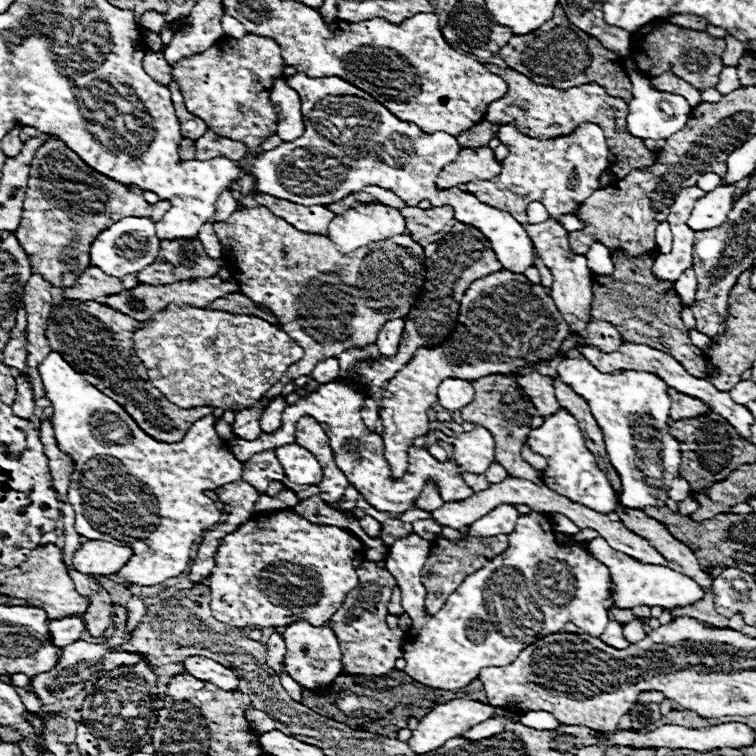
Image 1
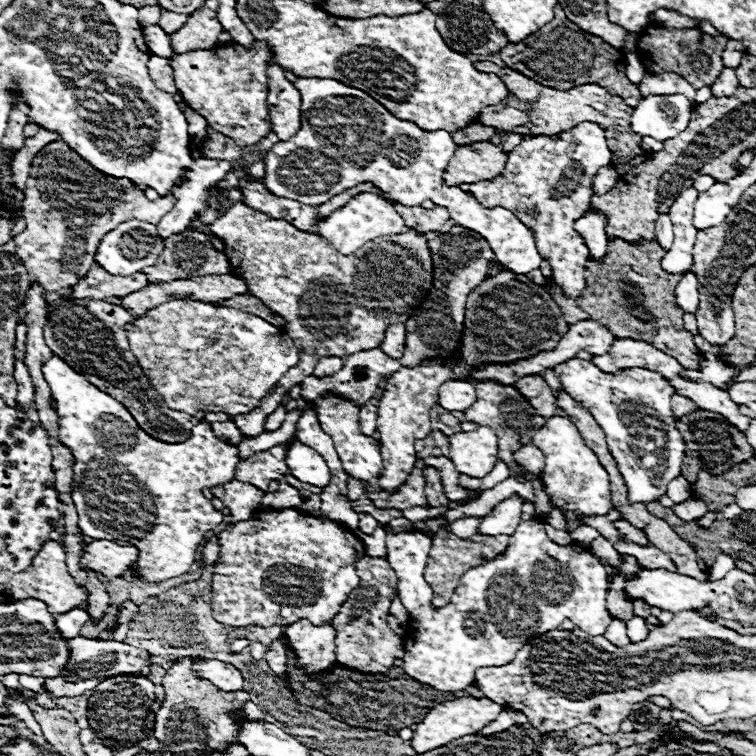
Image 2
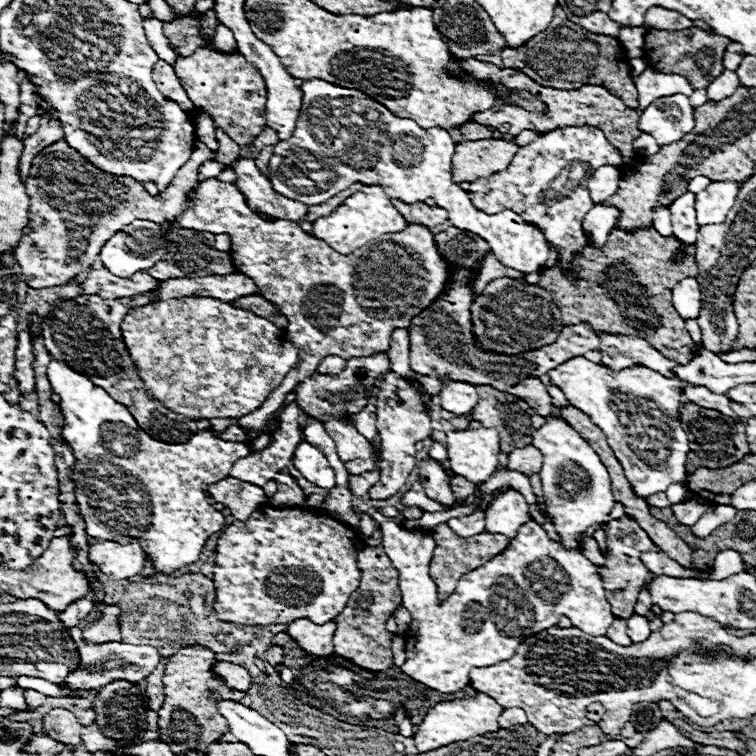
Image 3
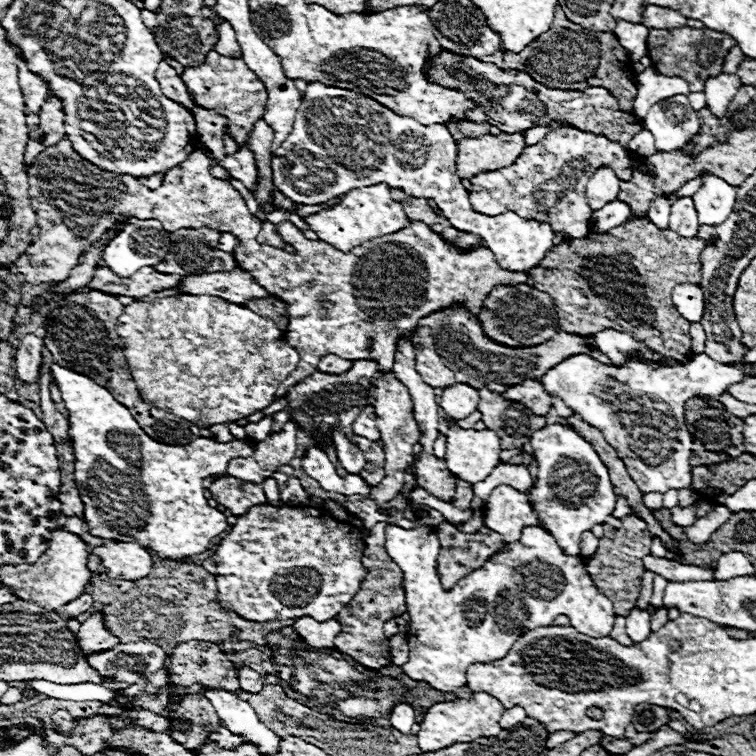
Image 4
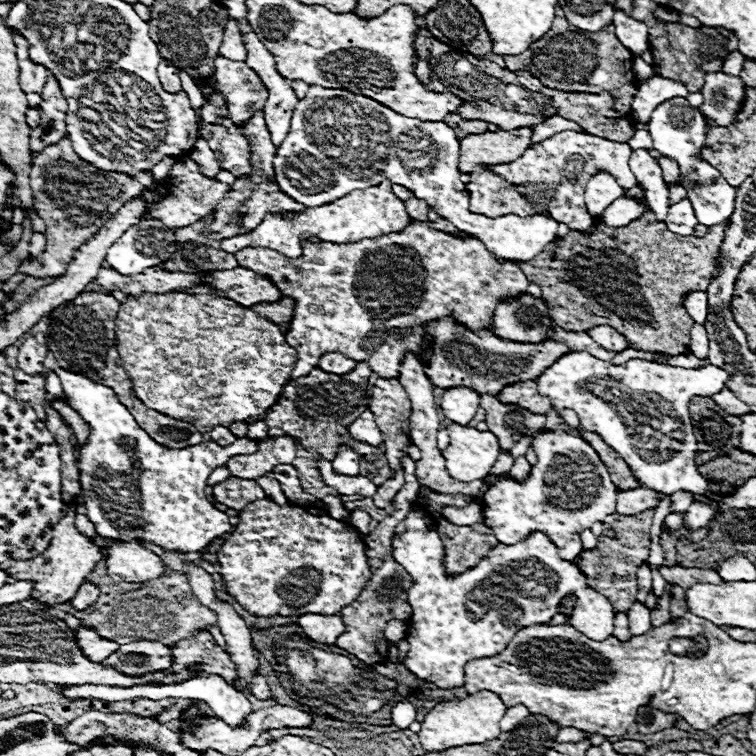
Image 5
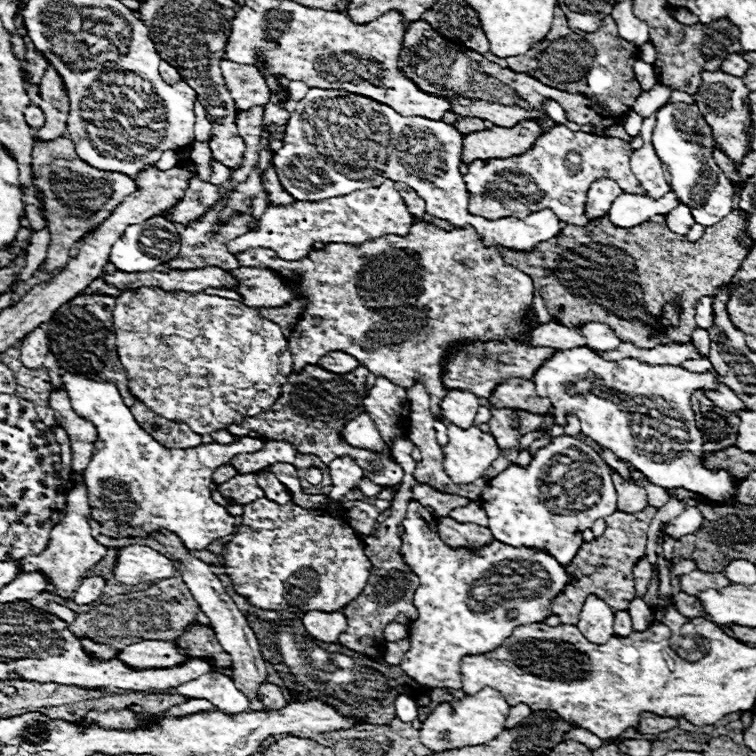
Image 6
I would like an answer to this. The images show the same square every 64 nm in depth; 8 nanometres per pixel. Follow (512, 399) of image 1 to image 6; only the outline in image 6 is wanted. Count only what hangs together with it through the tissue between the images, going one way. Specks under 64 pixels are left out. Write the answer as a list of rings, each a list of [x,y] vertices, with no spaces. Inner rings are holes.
[[[490,406],[492,420],[488,422],[490,434],[496,436],[496,442],[500,442],[500,448],[516,448],[518,440],[530,432],[536,430],[544,416],[530,414],[524,410],[512,410],[512,408],[494,408]]]

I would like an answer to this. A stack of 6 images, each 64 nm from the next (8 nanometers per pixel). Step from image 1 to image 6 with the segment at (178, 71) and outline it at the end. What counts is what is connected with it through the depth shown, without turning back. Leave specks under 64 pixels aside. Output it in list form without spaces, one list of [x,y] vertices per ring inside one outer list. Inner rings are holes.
[[[230,60],[220,62],[220,70],[224,74],[226,86],[236,102],[238,110],[248,110],[252,106],[262,106],[262,82],[264,82],[264,104],[268,102],[268,84],[262,72],[254,66],[236,64]]]

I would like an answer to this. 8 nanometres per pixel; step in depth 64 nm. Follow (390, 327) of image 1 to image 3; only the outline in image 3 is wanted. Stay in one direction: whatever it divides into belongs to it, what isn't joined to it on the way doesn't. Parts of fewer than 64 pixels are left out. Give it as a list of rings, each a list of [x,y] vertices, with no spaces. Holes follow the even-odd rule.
[[[394,330],[392,332],[392,342],[390,342],[390,350],[388,350],[390,362],[392,362],[392,372],[400,374],[402,378],[408,378],[408,382],[412,382],[412,386],[422,388],[416,378],[414,372],[410,368],[410,338],[408,338],[408,330]]]

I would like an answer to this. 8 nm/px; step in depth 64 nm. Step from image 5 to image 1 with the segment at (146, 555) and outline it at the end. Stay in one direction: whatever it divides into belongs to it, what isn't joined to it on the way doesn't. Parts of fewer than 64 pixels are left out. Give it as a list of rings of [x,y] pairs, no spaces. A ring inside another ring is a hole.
[[[88,540],[82,548],[74,554],[74,568],[84,574],[100,574],[110,576],[116,574],[130,558],[132,550],[128,546],[116,546],[104,540]]]

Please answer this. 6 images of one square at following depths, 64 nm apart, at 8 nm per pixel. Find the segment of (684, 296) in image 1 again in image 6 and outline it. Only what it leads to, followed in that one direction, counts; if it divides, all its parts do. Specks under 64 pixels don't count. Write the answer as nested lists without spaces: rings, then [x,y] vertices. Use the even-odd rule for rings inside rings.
[[[702,296],[696,304],[696,324],[704,330],[708,330],[714,324],[714,310],[712,310],[712,298]]]

